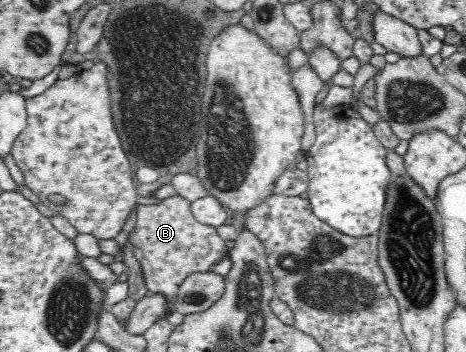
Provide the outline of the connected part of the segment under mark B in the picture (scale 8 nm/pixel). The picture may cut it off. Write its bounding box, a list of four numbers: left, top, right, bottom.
[128,195,228,303]

